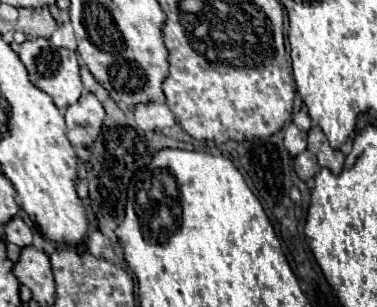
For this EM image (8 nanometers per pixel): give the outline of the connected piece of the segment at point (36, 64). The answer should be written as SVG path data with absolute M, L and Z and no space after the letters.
M31 38L21 44L19 58L27 68L31 82L39 90L47 92L53 98L53 102L57 104L57 108L67 108L67 106L75 104L81 98L81 94L85 92L83 82L81 82L81 72L79 72L79 58L75 52L71 52L67 48L51 46L49 40L45 40L45 38Z

